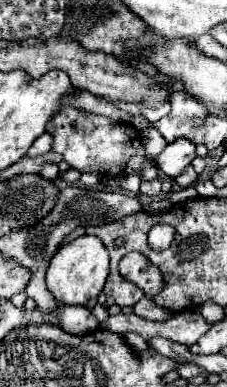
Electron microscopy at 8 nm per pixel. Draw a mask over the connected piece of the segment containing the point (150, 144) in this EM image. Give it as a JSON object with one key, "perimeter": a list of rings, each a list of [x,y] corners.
{"perimeter":[[[150,126],[150,128],[146,128],[142,132],[142,142],[146,144],[146,150],[150,152],[150,158],[154,158],[156,154],[160,154],[162,148],[166,146],[166,140],[162,140],[162,134],[154,126]]]}

